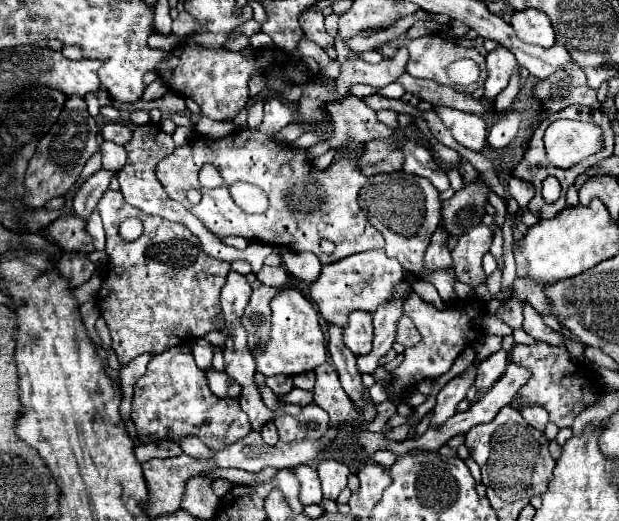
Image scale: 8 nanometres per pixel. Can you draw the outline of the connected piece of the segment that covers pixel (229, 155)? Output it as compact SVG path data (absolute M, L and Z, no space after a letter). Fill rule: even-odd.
M269 98L265 102L265 118L261 128L257 130L237 130L227 138L219 138L219 140L211 140L205 136L195 136L193 140L189 140L187 146L177 148L171 156L167 156L165 160L159 162L157 166L157 178L161 180L165 192L169 194L169 198L181 202L193 216L197 216L205 228L209 228L215 236L223 238L223 236L243 236L247 240L261 240L265 244L277 244L277 246L287 246L295 252L313 252L321 264L331 264L335 260L347 258L351 254L359 254L365 250L373 250L373 248L383 248L385 240L383 236L369 224L369 220L365 220L365 214L359 208L359 190L363 188L363 184L367 182L367 176L363 176L357 168L357 160L361 156L361 150L341 150L335 154L331 166L325 172L317 172L311 166L311 158L307 154L307 150L295 150L287 144L279 144L273 140L273 134L277 130L281 130L283 126L289 124L289 120L295 120L295 106L279 100L279 98ZM203 164L213 164L219 174L223 176L223 186L219 188L203 188L197 180L199 170L203 168ZM235 182L249 182L259 186L267 196L269 196L269 208L263 214L245 214L231 198L229 194L229 186ZM189 188L197 188L203 192L203 198L197 206L189 204L187 200L187 190ZM319 240L331 240L335 244L333 254L325 254L321 252Z

